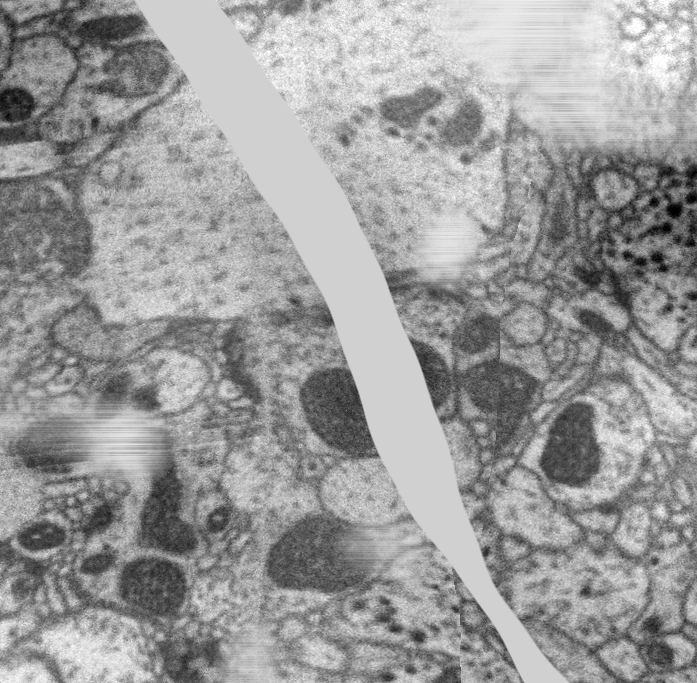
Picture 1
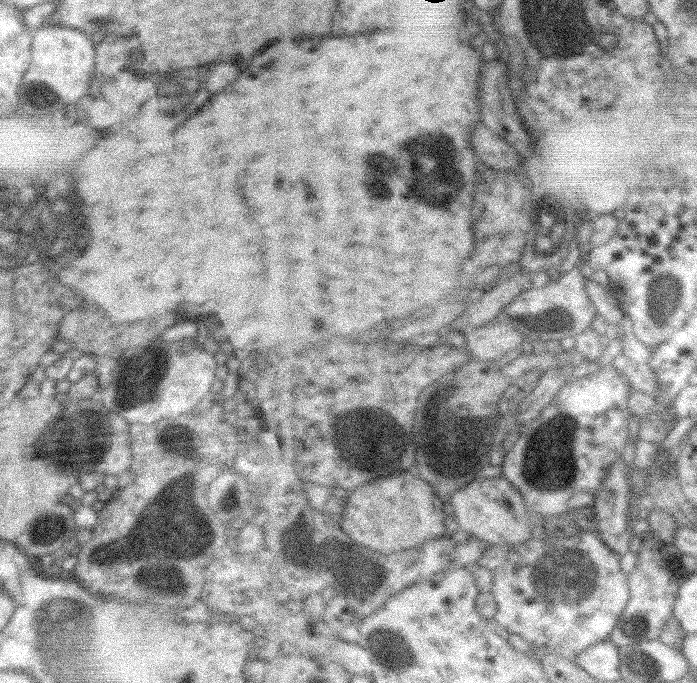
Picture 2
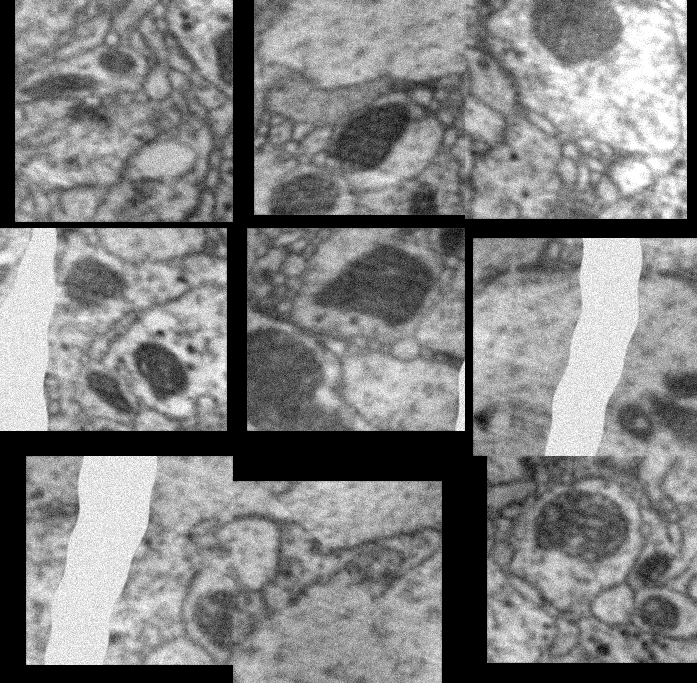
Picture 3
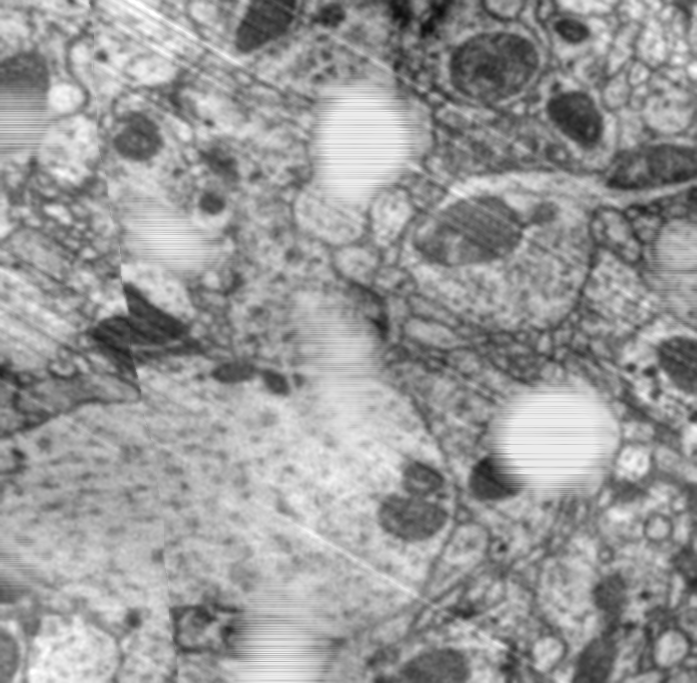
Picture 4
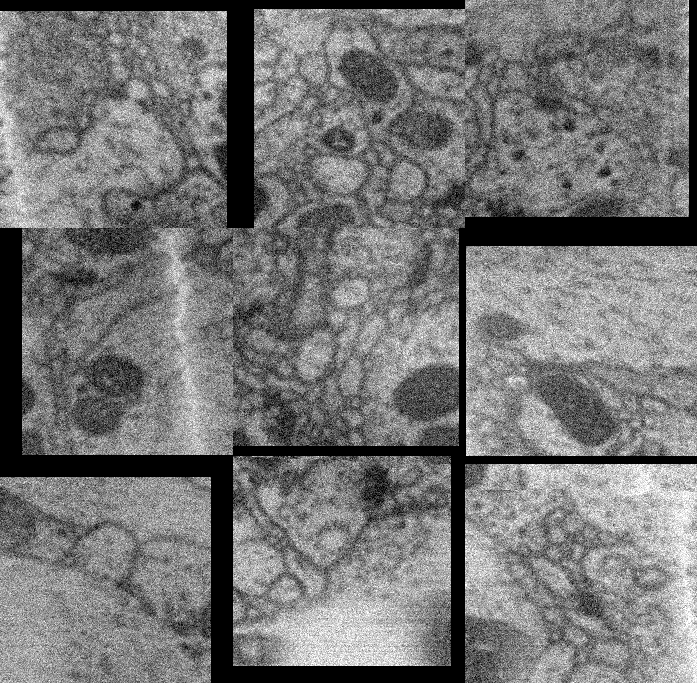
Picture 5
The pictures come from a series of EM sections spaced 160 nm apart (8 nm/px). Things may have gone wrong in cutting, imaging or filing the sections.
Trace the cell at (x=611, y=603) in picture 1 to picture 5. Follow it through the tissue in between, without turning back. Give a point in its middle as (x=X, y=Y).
(x=445, y=138)

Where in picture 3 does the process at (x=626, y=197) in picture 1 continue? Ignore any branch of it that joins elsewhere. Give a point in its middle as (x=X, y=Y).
(x=631, y=175)

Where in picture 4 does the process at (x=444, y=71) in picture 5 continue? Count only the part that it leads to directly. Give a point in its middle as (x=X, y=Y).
(x=455, y=116)

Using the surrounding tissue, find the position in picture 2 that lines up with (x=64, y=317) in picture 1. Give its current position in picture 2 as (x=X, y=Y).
(x=89, y=302)

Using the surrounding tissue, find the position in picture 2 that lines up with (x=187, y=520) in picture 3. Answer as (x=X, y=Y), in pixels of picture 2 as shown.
(x=363, y=311)

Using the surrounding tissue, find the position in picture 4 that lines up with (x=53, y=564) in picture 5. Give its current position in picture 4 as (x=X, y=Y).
(x=192, y=608)

